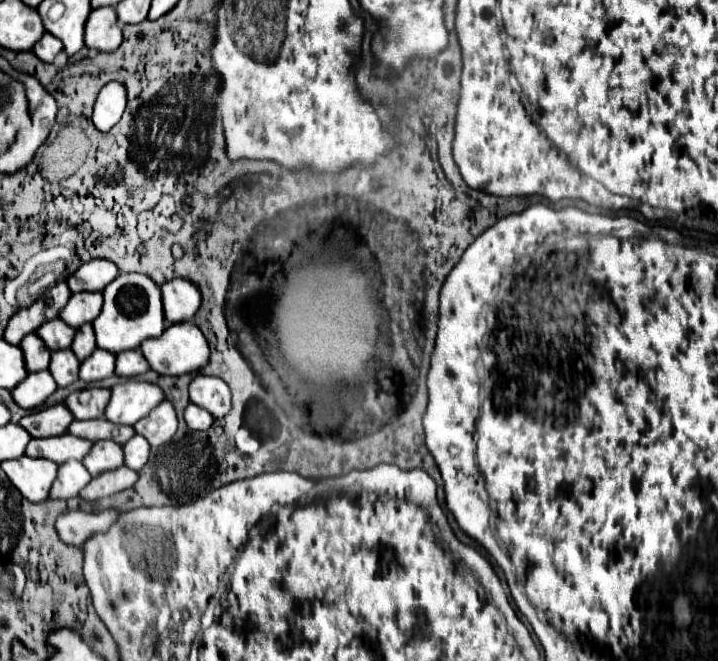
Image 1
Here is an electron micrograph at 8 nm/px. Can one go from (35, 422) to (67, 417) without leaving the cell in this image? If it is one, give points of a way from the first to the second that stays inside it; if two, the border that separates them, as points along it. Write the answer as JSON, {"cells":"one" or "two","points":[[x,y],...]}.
{"cells":"one","points":[[36,420]]}

